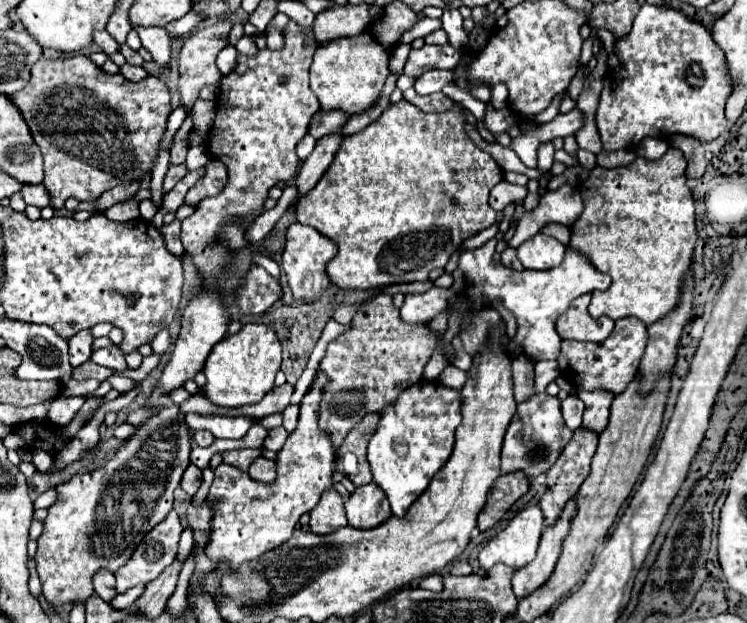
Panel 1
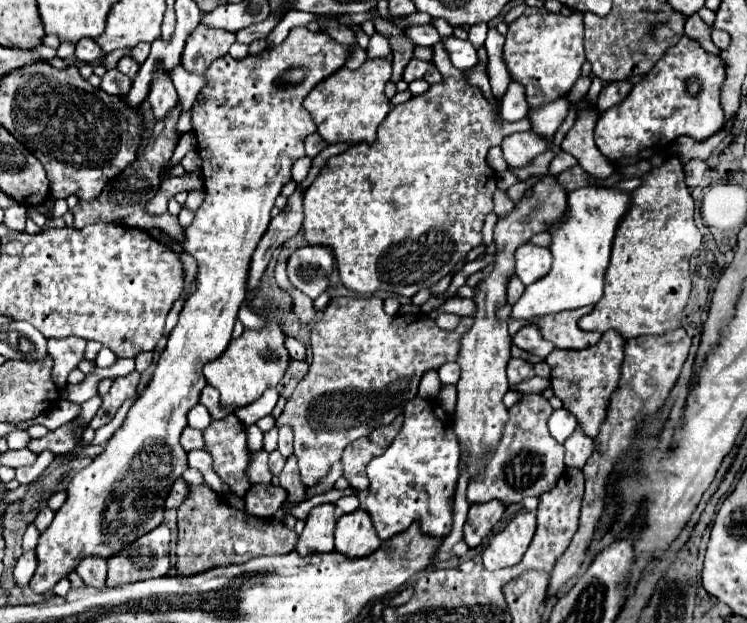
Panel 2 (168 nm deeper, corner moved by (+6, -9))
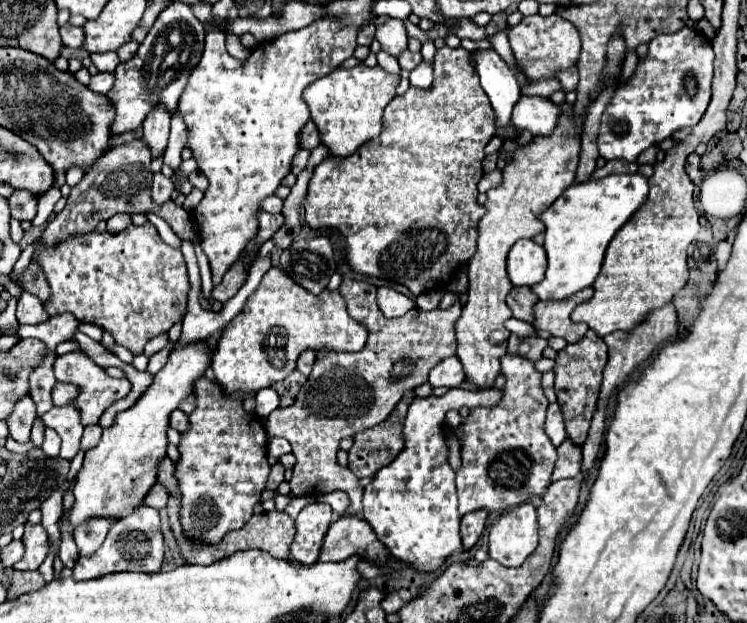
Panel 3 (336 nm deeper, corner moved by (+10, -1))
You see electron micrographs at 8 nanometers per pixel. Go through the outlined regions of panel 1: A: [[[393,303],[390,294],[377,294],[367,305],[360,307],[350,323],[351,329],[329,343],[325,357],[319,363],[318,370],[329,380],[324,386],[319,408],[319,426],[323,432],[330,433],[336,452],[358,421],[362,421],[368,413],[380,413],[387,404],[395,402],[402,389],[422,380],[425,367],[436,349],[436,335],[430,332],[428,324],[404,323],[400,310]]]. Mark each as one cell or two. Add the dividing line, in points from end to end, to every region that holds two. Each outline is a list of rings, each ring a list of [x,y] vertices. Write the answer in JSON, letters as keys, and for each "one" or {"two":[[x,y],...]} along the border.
{"A":"one"}

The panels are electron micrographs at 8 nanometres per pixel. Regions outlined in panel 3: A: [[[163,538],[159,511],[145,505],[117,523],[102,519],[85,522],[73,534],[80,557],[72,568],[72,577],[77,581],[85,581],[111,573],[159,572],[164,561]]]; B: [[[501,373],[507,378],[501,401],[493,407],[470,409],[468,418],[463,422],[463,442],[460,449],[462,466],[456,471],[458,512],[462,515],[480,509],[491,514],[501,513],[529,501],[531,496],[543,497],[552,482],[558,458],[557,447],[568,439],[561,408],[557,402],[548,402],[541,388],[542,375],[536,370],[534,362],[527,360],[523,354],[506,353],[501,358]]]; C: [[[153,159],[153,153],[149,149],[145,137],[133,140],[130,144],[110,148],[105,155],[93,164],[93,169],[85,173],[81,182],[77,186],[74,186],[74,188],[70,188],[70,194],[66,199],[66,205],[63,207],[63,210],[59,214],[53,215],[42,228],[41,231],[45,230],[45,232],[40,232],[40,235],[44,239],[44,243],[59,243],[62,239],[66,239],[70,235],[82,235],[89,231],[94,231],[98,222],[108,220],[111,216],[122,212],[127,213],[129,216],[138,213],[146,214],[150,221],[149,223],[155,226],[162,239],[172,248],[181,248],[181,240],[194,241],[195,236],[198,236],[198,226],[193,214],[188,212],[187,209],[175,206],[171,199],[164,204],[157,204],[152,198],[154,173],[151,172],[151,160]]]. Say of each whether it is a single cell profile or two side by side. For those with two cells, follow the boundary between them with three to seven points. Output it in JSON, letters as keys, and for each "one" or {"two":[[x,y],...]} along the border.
{"A":{"two":[[112,523],[100,547],[88,556],[80,557]]},"B":{"two":[[549,403],[545,410],[544,432],[556,447]]},"C":{"two":[[146,215],[149,212],[158,215],[180,240]]}}

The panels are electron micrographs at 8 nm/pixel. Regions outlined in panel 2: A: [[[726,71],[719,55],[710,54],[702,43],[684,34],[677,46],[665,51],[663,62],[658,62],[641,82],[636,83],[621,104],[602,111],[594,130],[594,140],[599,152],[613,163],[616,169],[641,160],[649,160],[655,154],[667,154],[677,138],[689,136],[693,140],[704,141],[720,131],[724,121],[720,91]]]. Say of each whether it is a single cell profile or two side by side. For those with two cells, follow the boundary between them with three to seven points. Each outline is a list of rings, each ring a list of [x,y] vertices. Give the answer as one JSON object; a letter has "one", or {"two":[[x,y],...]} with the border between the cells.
{"A":"one"}

